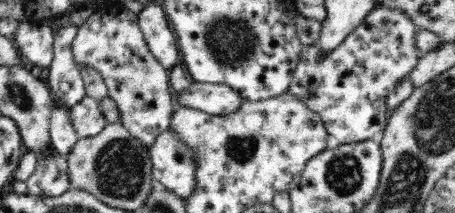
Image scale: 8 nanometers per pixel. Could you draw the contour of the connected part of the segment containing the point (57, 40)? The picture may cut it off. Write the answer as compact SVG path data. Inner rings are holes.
M73 24L54 35L52 61L44 71L52 93L60 98L60 103L70 107L80 104L87 97L84 80L70 52L70 43L76 37L79 27Z

